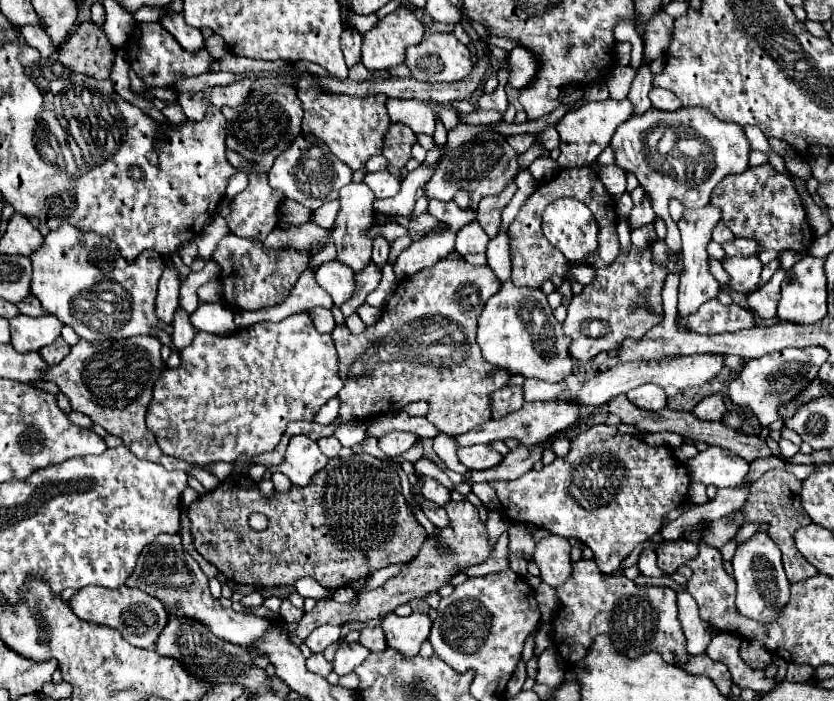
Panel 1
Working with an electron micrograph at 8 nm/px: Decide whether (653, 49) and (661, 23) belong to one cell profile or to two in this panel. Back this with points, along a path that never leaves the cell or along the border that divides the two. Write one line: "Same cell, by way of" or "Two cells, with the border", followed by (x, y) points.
Same cell, by way of (662, 36)

